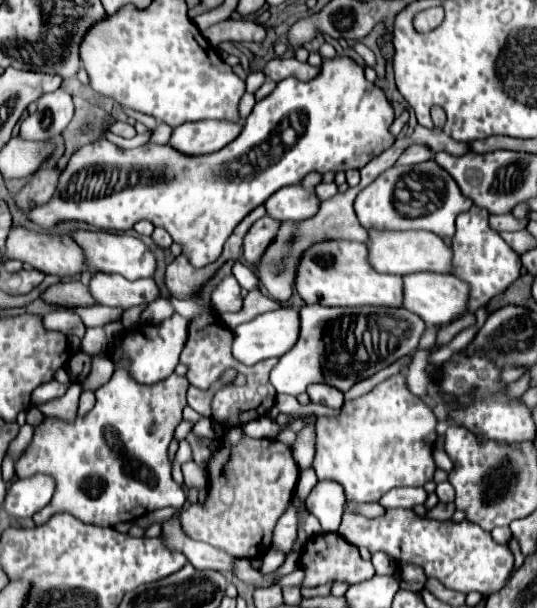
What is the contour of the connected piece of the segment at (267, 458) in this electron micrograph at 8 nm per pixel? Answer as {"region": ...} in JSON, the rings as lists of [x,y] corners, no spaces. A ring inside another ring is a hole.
{"region":[[[243,434],[243,438],[237,444],[229,444],[225,436],[219,440],[219,446],[211,450],[209,458],[209,490],[207,498],[203,502],[193,504],[189,510],[181,514],[181,526],[183,530],[193,536],[195,540],[203,540],[219,550],[225,550],[235,558],[259,558],[263,552],[271,546],[273,528],[295,492],[295,484],[299,478],[299,468],[297,462],[293,460],[293,450],[291,446],[277,442],[277,440],[267,440],[267,438],[249,438]]]}

